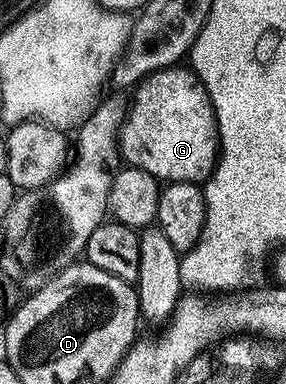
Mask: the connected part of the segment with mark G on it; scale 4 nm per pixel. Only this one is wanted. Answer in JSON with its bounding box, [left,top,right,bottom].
[120,68,219,183]

